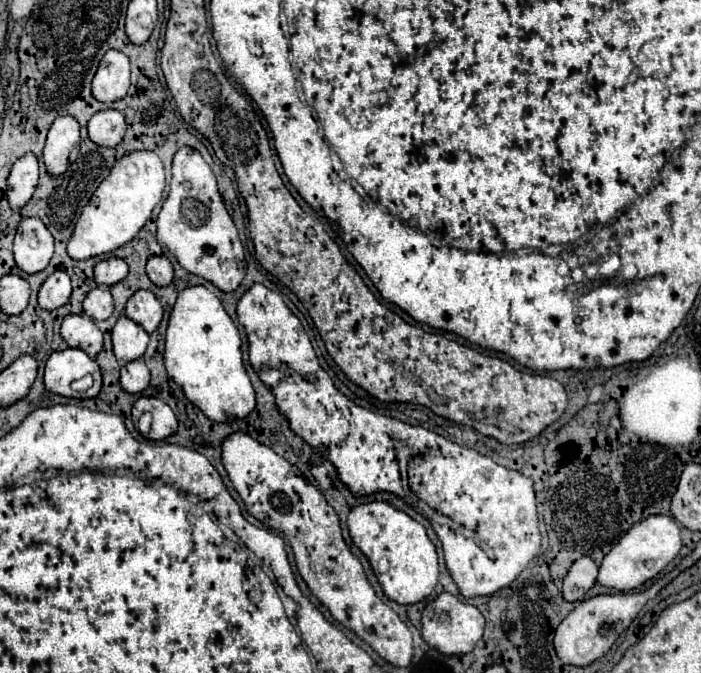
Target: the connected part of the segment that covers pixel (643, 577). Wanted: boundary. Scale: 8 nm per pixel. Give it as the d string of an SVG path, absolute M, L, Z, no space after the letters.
M648 516L636 522L636 526L632 526L632 530L628 530L628 534L624 534L624 538L604 556L598 582L614 590L634 590L658 576L676 558L680 548L682 540L678 524L670 516Z

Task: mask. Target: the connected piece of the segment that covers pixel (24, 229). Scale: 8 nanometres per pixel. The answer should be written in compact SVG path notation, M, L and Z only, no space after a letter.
M24 218L14 238L14 260L28 274L42 272L54 254L54 238L40 218Z

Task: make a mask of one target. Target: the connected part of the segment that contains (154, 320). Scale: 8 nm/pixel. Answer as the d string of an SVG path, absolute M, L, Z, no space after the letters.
M138 290L126 304L126 316L140 324L146 332L154 332L162 320L162 304L150 290Z

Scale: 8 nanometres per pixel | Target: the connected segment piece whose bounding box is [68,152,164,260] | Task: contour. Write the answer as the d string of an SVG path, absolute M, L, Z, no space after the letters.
M130 152L122 156L110 174L100 182L98 190L84 206L74 234L68 242L68 256L74 260L88 260L112 252L130 242L140 228L148 222L154 206L160 202L164 192L164 166L152 152Z

